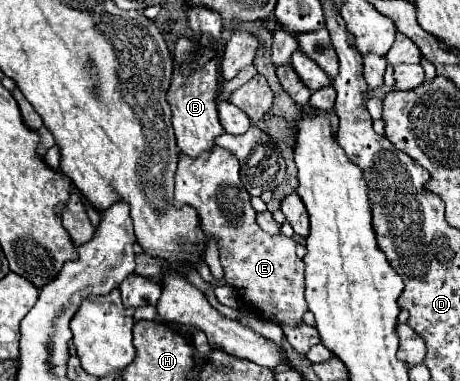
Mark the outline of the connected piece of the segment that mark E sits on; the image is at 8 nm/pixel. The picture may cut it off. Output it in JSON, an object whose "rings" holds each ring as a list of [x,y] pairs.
{"rings":[[[212,147],[200,157],[178,155],[174,207],[190,205],[200,215],[200,227],[206,237],[216,237],[220,245],[220,263],[224,279],[234,287],[242,301],[260,317],[298,325],[308,303],[304,299],[304,261],[296,257],[296,241],[282,235],[268,235],[256,223],[256,211],[250,205],[250,195],[240,181],[240,165],[228,149]]]}

